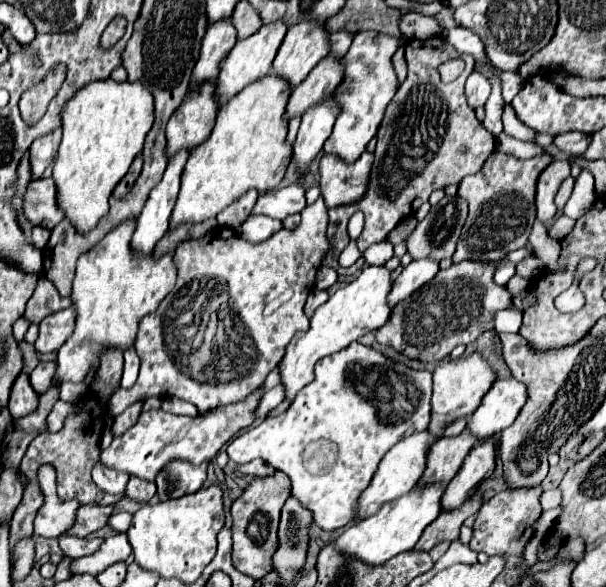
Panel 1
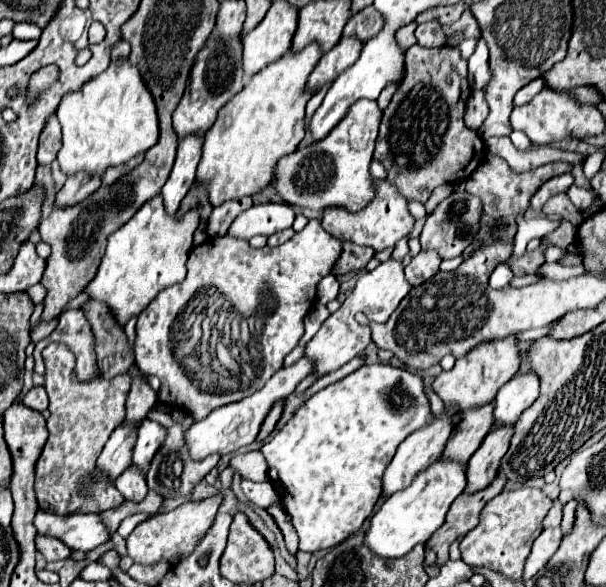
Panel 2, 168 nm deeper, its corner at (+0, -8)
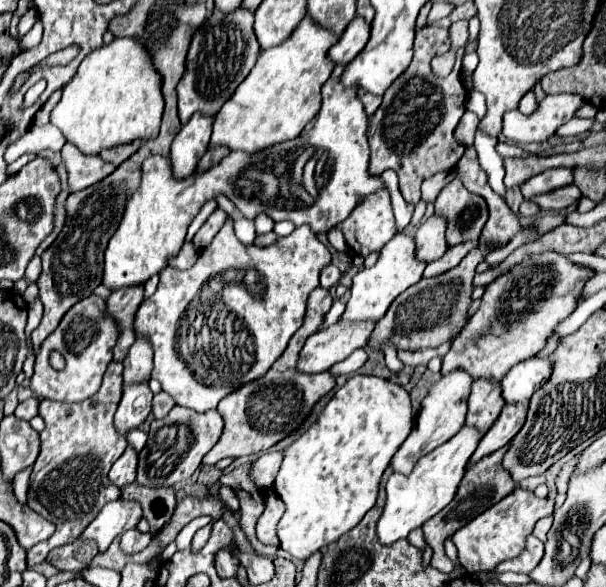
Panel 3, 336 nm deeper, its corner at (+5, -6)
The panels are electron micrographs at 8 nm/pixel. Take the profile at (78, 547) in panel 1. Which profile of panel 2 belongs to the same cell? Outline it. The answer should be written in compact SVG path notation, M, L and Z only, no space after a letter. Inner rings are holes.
M36 534L36 550L48 560L48 562L56 562L56 560L66 560L70 556L70 548L60 542L58 538L46 536L46 534Z

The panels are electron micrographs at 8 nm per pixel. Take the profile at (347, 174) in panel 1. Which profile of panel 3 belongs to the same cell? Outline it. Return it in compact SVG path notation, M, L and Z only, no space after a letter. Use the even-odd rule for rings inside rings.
M377 190L367 196L337 228L345 234L347 246L363 258L381 250L397 232L389 192Z

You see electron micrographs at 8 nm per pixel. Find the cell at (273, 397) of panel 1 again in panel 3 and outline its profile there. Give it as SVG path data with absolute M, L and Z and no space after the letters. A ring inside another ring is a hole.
M359 348L359 350L353 350L345 360L341 360L341 364L339 362L333 364L329 368L329 372L333 376L337 376L337 374L353 374L353 372L357 372L363 366L365 360L367 360L367 352L363 348Z

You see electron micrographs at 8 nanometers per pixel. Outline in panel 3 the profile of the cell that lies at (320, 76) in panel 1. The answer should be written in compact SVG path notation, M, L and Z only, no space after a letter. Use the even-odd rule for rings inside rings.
M355 18L349 22L349 26L335 42L335 46L331 46L327 56L335 64L349 64L361 52L367 40L369 40L369 24L363 18Z

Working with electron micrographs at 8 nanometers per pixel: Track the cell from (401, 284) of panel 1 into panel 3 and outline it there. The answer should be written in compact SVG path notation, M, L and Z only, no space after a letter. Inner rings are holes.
M431 216L415 232L415 258L429 264L441 258L445 250L445 220L439 216Z

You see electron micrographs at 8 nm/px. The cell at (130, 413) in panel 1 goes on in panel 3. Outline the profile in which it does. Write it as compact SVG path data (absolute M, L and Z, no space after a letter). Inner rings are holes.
M135 340L135 344L129 348L129 356L123 360L123 366L123 386L147 382L153 368L153 350L149 340Z

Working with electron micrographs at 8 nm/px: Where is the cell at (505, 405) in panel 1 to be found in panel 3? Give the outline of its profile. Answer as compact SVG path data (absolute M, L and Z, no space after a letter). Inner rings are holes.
M533 356L517 366L513 366L507 376L501 380L501 390L503 390L503 400L507 404L529 404L529 398L533 392L547 382L551 376L551 362L547 356Z

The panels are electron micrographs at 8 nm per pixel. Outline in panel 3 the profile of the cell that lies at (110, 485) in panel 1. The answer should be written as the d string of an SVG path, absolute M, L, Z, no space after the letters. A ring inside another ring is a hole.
M133 384L123 388L123 398L115 412L115 430L121 438L127 438L129 430L139 428L151 412L151 390L145 384Z

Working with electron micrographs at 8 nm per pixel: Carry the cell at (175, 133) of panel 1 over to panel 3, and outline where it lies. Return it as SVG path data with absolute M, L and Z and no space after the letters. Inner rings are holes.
M243 8L233 14L221 14L219 10L213 10L205 24L193 34L187 52L185 74L177 84L181 124L187 124L195 112L215 116L219 108L233 96L237 86L247 78L249 70L257 62L257 56L259 44L253 34L253 14Z

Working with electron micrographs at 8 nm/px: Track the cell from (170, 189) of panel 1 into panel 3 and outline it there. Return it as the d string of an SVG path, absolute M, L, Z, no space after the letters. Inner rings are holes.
M195 114L175 136L171 144L171 168L175 180L185 180L185 176L191 176L197 168L197 162L207 152L209 136L211 136L213 118Z

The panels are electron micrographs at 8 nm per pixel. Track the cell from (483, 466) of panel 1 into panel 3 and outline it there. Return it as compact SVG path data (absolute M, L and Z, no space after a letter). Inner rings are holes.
M505 404L505 408L501 410L499 418L495 420L495 424L481 438L481 442L479 442L477 450L473 452L473 456L471 456L467 466L471 466L473 462L479 462L483 456L489 456L495 450L507 446L511 442L511 438L521 430L521 426L525 422L525 414L527 414L525 404Z

